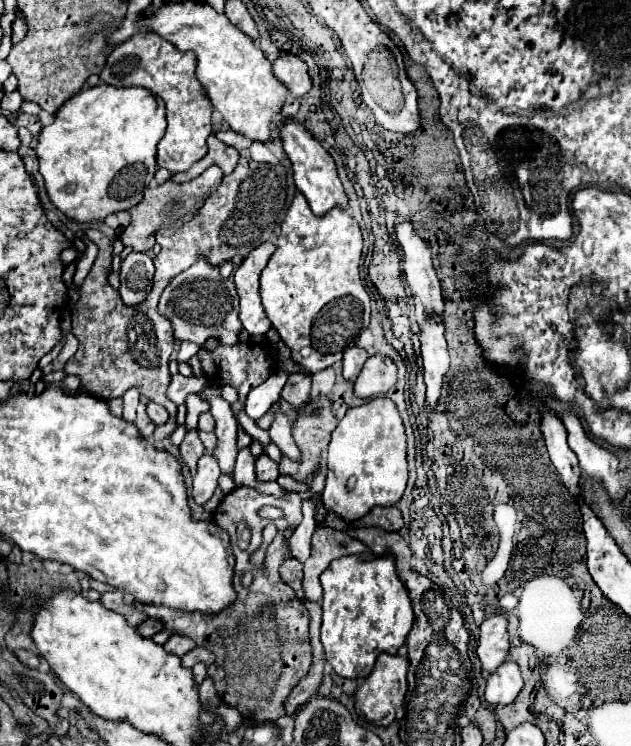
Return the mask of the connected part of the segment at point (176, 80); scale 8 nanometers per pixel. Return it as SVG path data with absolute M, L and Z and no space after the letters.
M142 31L120 43L108 55L100 79L114 87L144 87L164 99L168 129L158 143L158 167L172 173L186 171L206 155L206 139L212 133L212 105L204 95L204 87L200 87L200 81L196 79L196 55L192 55L192 51L182 53L160 35Z

